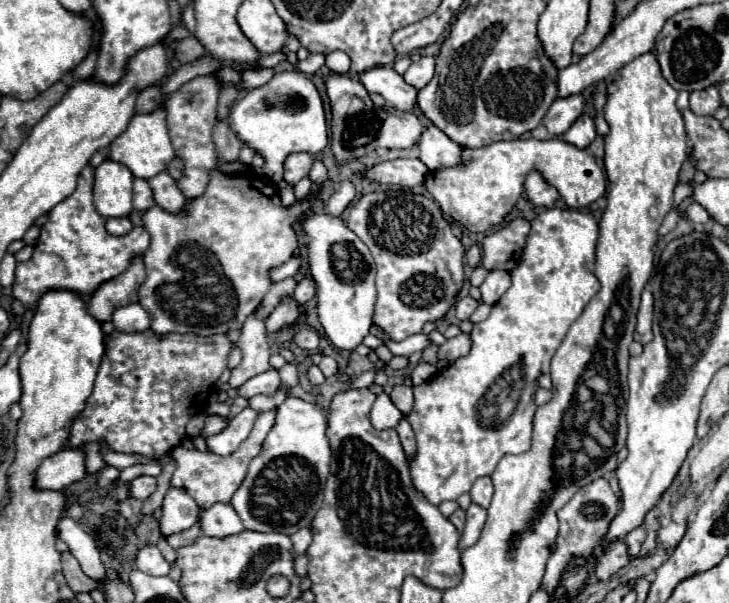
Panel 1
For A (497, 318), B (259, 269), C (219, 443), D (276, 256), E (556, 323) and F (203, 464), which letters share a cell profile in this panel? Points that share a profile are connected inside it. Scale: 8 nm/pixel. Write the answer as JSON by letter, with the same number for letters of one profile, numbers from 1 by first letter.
{"A":1,"B":2,"C":3,"D":2,"E":1,"F":4}

